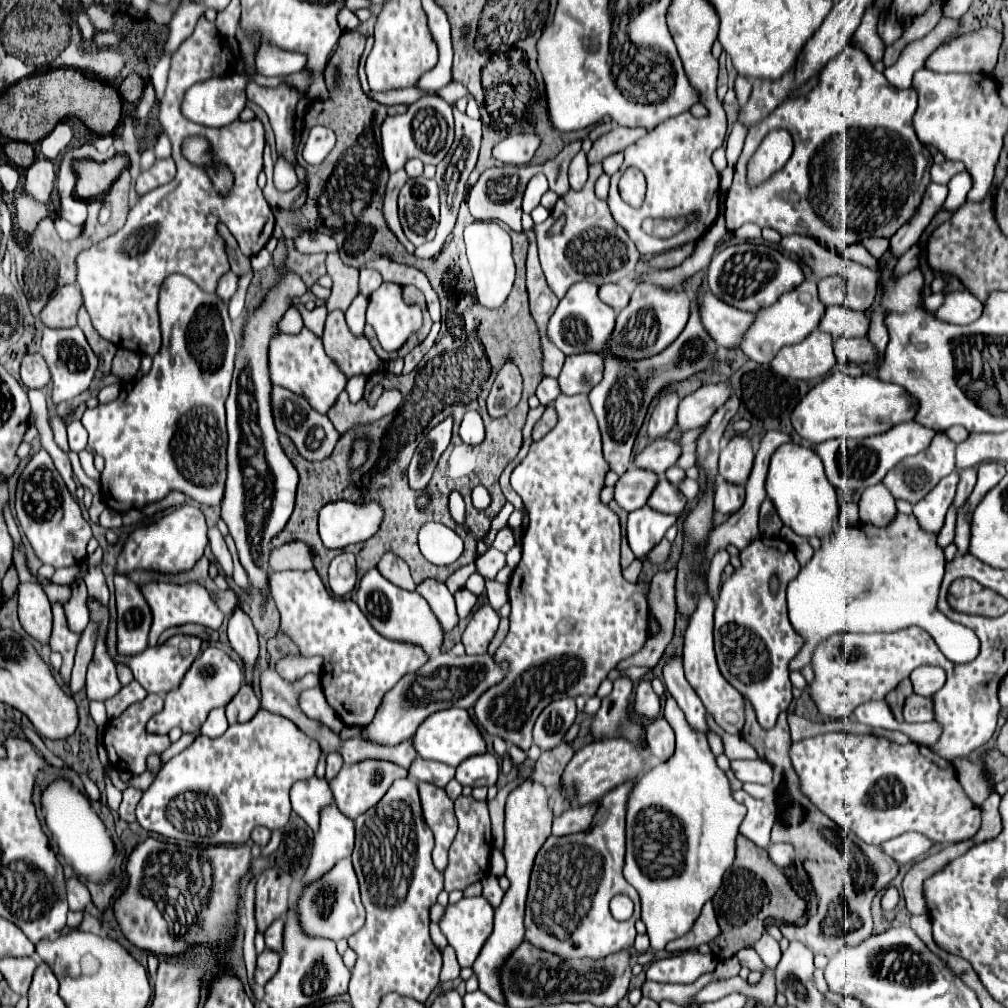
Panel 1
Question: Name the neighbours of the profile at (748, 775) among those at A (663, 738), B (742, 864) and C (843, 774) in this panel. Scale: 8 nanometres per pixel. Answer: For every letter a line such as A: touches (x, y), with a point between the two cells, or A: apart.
A: apart
B: apart
C: apart

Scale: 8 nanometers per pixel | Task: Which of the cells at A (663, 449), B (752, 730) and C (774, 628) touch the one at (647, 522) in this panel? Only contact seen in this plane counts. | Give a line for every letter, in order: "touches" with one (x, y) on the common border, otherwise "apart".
A: apart
B: apart
C: apart

